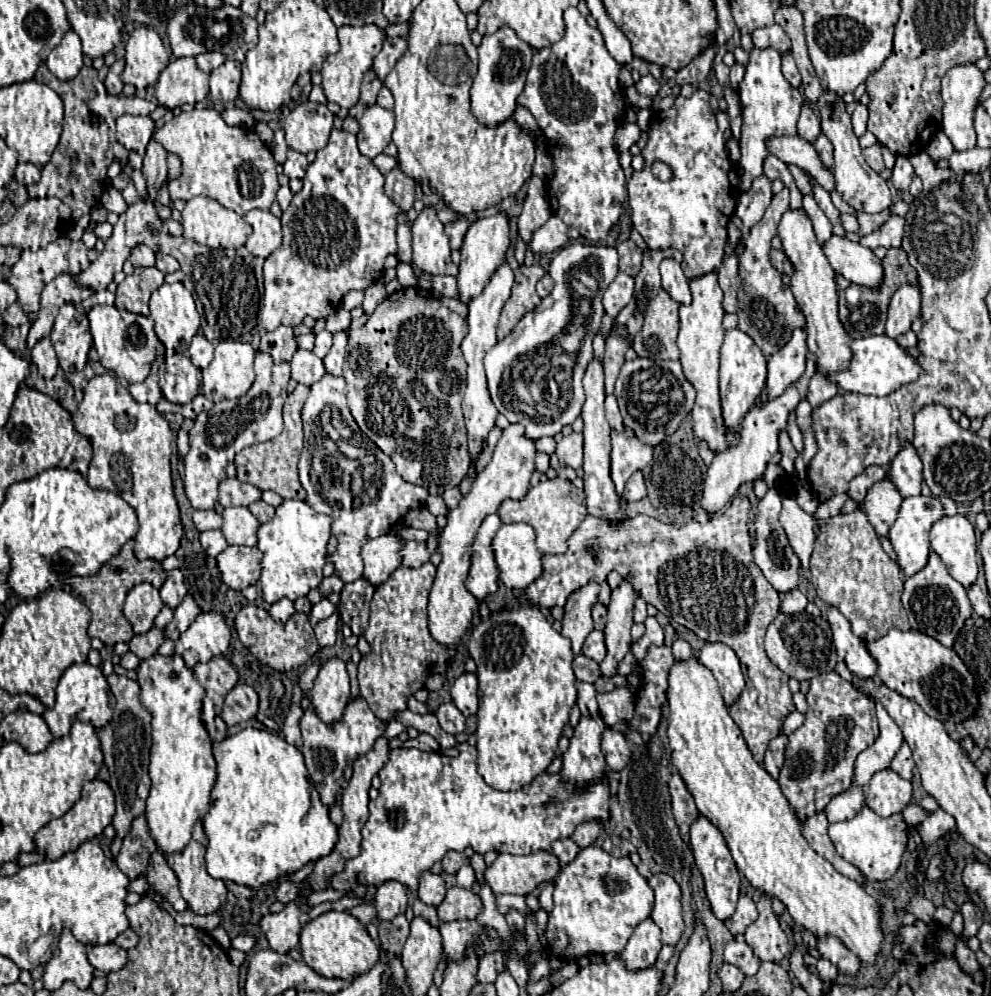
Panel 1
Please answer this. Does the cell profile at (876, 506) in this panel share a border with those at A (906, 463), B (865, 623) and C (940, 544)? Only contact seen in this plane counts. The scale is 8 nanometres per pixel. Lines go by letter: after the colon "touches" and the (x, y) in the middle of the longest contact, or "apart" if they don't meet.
A: touches (895, 487)
B: touches (869, 522)
C: apart

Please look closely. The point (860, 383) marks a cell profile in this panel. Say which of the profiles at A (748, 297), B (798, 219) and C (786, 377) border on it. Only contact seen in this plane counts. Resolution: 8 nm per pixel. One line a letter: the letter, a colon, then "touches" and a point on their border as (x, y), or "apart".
A: apart
B: touches (850, 360)
C: apart

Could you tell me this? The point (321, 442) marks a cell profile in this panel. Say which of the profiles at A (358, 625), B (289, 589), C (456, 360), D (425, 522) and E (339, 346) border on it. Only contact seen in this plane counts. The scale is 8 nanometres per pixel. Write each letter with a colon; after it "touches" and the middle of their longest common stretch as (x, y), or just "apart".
A: touches (353, 581)
B: touches (321, 513)
C: touches (375, 443)
D: touches (411, 510)
E: touches (333, 374)

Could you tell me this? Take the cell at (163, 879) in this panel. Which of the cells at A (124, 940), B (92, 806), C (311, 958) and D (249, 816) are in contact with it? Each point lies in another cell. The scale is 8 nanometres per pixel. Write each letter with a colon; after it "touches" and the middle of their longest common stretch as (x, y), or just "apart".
A: apart
B: apart
C: apart
D: apart

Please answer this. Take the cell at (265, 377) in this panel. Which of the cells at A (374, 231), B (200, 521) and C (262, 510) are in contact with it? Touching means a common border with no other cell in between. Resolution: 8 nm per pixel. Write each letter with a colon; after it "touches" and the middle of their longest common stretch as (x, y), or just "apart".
A: apart
B: touches (204, 509)
C: apart

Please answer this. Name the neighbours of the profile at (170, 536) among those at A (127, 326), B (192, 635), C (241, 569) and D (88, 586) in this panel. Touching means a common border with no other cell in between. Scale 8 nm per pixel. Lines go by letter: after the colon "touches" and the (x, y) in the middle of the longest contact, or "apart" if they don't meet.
A: touches (117, 377)
B: apart
C: apart
D: touches (140, 558)

